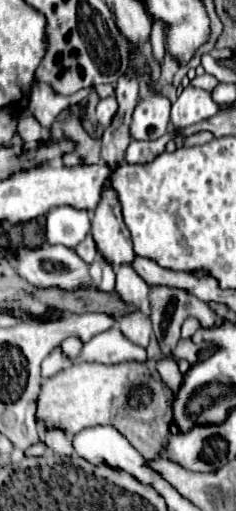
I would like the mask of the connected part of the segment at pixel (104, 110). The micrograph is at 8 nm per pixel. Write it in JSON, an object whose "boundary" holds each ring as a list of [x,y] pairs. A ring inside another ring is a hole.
{"boundary":[[[113,95],[101,99],[99,105],[97,105],[97,121],[99,121],[99,125],[107,127],[111,123],[115,111],[117,111],[117,99]]]}

